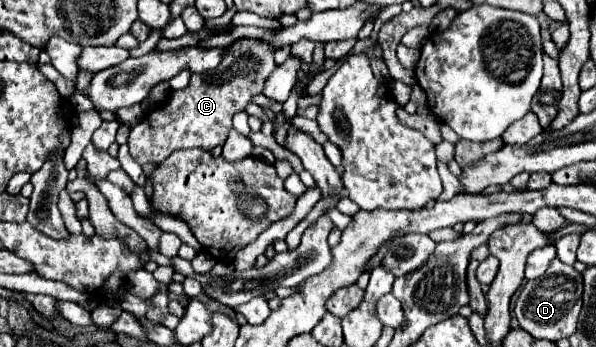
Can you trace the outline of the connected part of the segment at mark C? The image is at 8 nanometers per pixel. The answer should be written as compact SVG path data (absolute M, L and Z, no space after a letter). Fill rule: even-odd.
M237 39L223 61L207 71L191 75L191 81L181 91L171 91L169 97L159 105L147 111L143 121L139 121L129 133L129 153L139 165L161 163L175 149L199 147L211 151L217 145L227 141L229 131L233 129L233 115L245 111L251 103L251 97L263 93L265 79L277 69L275 53L263 45L259 39Z

